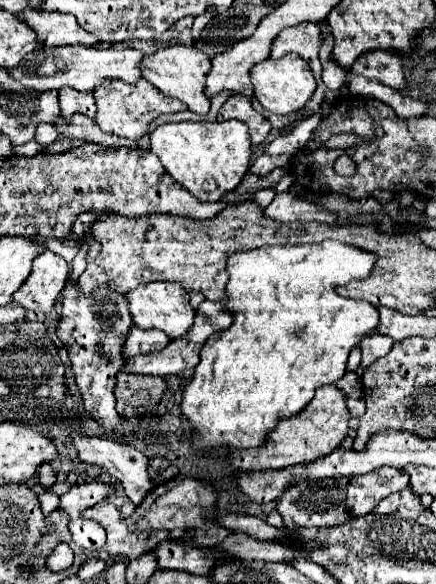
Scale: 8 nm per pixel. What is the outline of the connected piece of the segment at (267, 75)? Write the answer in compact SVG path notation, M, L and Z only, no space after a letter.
M285 54L279 60L267 58L251 68L251 82L255 88L255 98L263 104L265 110L273 114L291 114L299 112L315 92L315 78L309 64L299 58L299 54Z

